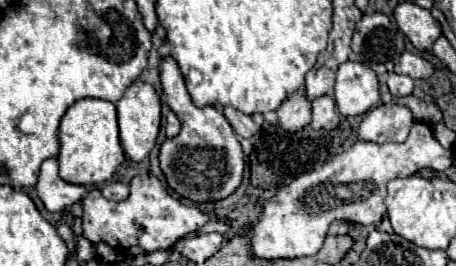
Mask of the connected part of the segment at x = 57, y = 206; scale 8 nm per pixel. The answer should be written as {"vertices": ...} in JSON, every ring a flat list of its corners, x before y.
{"vertices":[[46,159,42,163,36,191,38,191,38,197,42,199,44,207,52,213,64,211,66,207,80,201,88,193,84,185,72,185,72,183,66,183,60,179,56,159]]}

